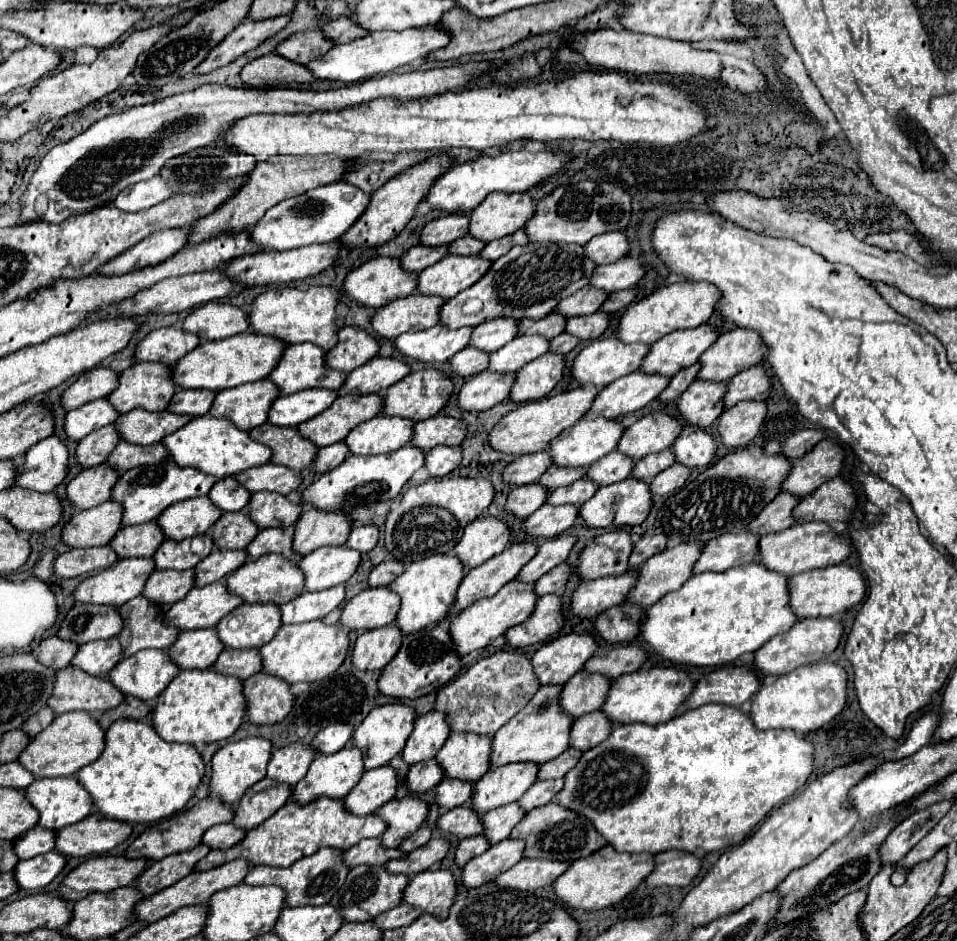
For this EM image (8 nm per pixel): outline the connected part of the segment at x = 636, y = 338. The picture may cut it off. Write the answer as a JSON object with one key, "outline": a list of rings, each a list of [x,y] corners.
{"outline":[[[684,280],[678,284],[662,286],[656,292],[652,292],[650,296],[642,298],[640,302],[634,302],[626,308],[626,312],[620,318],[618,336],[622,342],[628,342],[628,344],[632,344],[632,342],[652,344],[674,330],[696,328],[714,314],[714,308],[716,308],[720,296],[722,296],[722,292],[708,282]]]}

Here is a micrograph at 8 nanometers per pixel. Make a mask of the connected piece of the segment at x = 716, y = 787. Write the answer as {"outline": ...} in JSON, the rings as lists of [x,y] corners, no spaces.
{"outline":[[[706,704],[694,710],[686,710],[678,718],[672,718],[670,722],[664,724],[620,724],[612,730],[610,738],[598,744],[596,748],[584,752],[580,762],[566,774],[564,778],[564,790],[556,796],[556,802],[560,806],[566,806],[568,810],[574,810],[588,820],[594,822],[596,830],[608,840],[610,846],[614,846],[620,852],[650,852],[650,854],[660,854],[666,850],[684,850],[684,852],[716,852],[724,850],[728,846],[740,844],[764,818],[772,808],[778,808],[784,804],[786,798],[790,798],[798,788],[806,784],[814,770],[814,744],[808,742],[804,736],[798,736],[790,728],[778,728],[778,730],[758,730],[750,718],[750,714],[742,712],[740,708],[734,706],[722,706],[722,704]]]}

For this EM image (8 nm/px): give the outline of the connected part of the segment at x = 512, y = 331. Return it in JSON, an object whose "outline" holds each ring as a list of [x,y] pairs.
{"outline":[[[492,318],[488,322],[482,322],[480,326],[474,328],[470,346],[478,348],[478,350],[496,352],[498,348],[502,348],[504,344],[508,344],[510,340],[520,336],[518,324],[520,322],[516,318]]]}

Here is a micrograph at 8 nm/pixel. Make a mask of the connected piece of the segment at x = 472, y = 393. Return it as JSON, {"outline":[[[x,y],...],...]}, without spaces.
{"outline":[[[484,370],[466,380],[458,394],[458,406],[468,412],[480,412],[506,402],[514,380],[516,372]]]}

